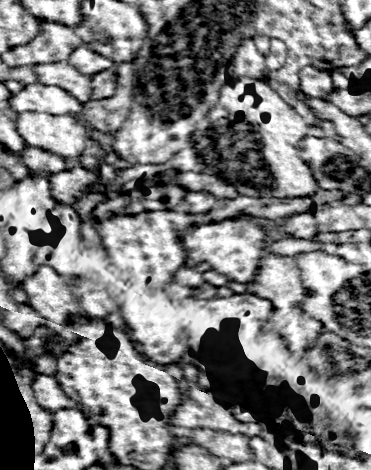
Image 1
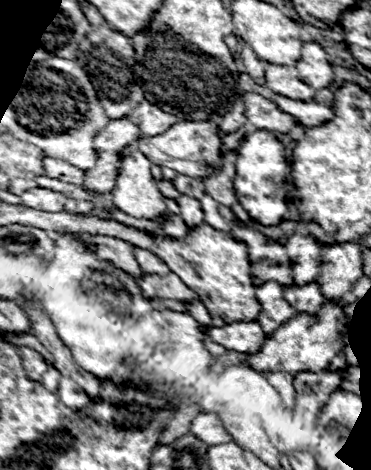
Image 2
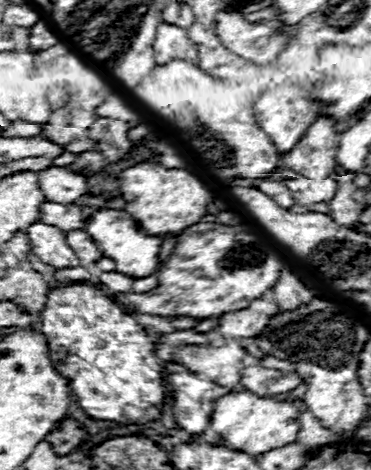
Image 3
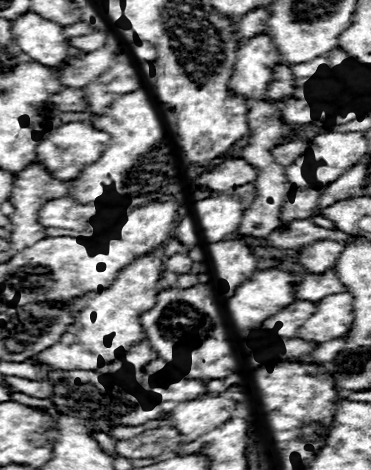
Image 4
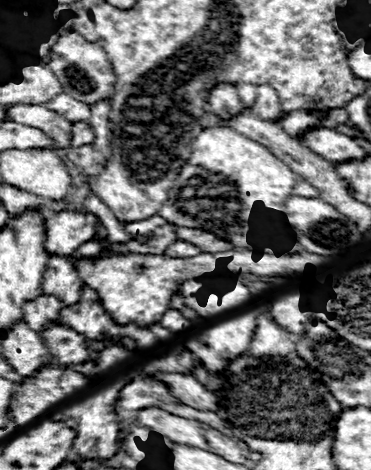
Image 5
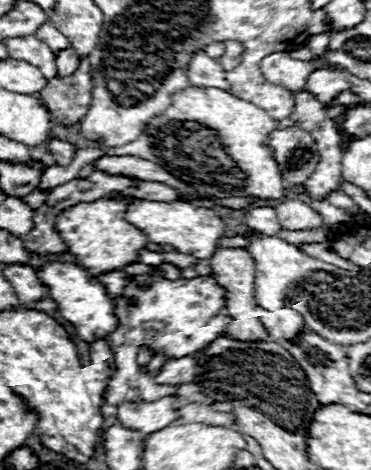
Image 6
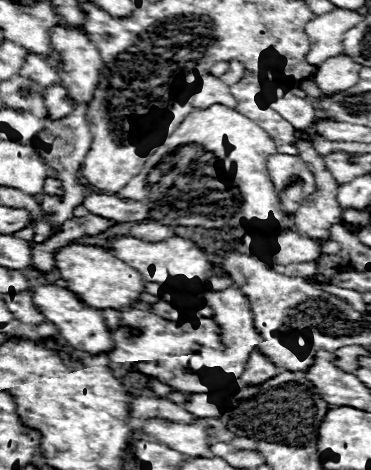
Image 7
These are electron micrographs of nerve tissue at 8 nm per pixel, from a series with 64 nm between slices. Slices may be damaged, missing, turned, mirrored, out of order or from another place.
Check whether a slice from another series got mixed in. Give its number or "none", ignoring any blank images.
none

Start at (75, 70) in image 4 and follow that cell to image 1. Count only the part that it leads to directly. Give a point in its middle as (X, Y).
(314, 81)

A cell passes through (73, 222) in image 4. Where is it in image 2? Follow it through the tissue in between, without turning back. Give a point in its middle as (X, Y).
(42, 199)

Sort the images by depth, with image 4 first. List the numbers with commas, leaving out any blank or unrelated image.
4, 3, 7, 6, 1, 5, 2

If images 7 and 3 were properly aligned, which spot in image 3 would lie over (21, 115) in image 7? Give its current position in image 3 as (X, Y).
(6, 54)

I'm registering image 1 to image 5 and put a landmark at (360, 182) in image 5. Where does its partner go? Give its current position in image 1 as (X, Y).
(364, 121)

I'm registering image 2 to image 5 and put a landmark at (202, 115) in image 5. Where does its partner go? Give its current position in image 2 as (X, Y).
(96, 385)

